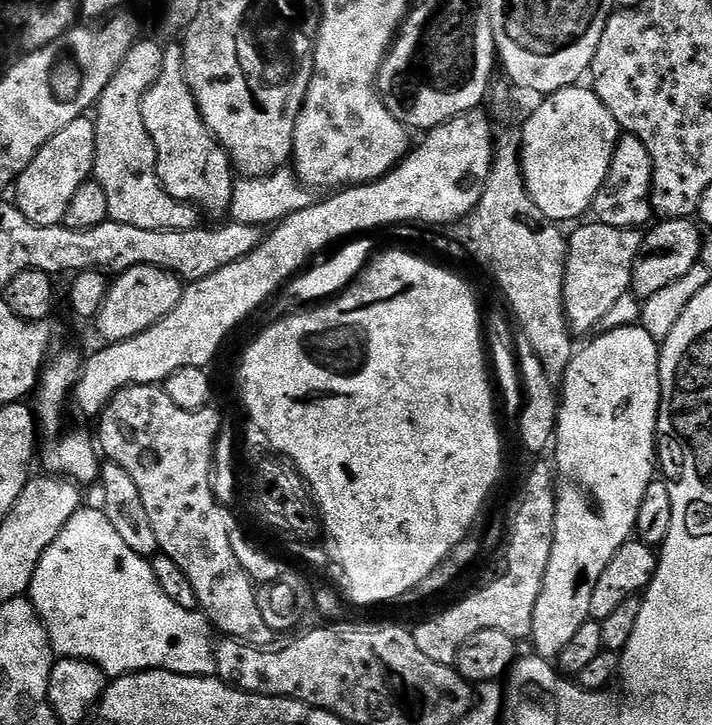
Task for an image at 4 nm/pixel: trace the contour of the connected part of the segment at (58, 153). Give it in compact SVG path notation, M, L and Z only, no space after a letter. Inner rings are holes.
M87 115L79 116L66 130L61 130L59 134L54 134L42 150L22 170L22 174L14 185L14 203L30 222L38 226L54 226L64 223L66 206L70 206L70 198L78 191L78 186L86 182L92 175L94 166L94 154L96 153L96 122L95 119Z

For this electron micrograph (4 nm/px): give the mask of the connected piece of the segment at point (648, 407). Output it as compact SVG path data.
M639 326L618 328L612 332L601 332L595 337L584 349L577 351L572 357L570 366L566 370L562 381L562 399L560 400L560 419L556 422L556 438L554 441L554 452L556 448L556 464L554 463L554 487L556 490L556 521L554 522L554 546L550 550L550 566L546 566L546 578L542 586L542 594L538 594L538 606L534 606L534 622L532 623L532 634L530 644L533 644L535 655L545 658L554 658L562 650L562 646L566 646L566 642L570 642L570 638L574 638L578 626L586 623L590 614L590 594L594 594L594 586L598 583L598 577L602 575L602 570L606 570L606 562L610 562L610 558L614 558L614 554L620 547L630 539L636 531L636 519L638 518L638 506L642 506L642 494L646 494L646 486L650 486L650 482L654 479L654 465L658 460L658 449L656 447L656 419L660 413L660 344L654 338L650 338L650 334L646 334L646 330Z

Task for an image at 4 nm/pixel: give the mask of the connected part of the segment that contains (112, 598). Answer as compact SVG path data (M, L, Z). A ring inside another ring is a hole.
M80 507L70 518L70 522L66 522L66 526L62 526L58 538L54 538L54 542L50 542L50 546L38 562L34 581L35 592L34 603L48 628L48 636L52 640L52 651L57 657L69 656L70 658L82 658L94 662L109 678L129 676L131 672L144 672L148 668L166 670L183 676L216 676L216 644L214 639L212 640L214 628L208 617L199 610L195 612L182 610L182 606L178 606L178 602L174 602L174 598L170 598L170 594L166 594L166 590L162 590L151 563L145 557L134 554L134 550L130 550L130 546L126 546L126 542L122 542L118 530L114 530L114 526L110 526L110 518L106 518L106 514L99 507Z

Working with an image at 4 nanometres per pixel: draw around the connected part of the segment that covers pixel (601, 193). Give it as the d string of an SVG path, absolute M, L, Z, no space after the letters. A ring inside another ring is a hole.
M624 134L617 140L616 147L612 149L610 168L606 170L606 178L594 198L590 212L596 215L593 217L599 223L619 228L643 229L653 219L652 163L646 146L642 146L638 138Z

